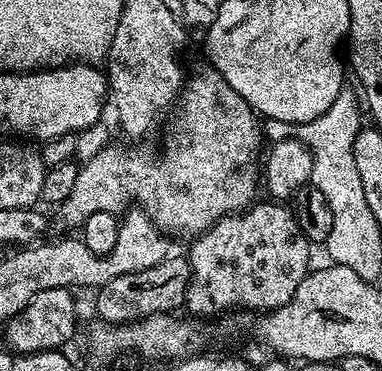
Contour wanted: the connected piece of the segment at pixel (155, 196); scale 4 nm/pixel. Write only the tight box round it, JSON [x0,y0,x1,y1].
[61,67,265,239]

